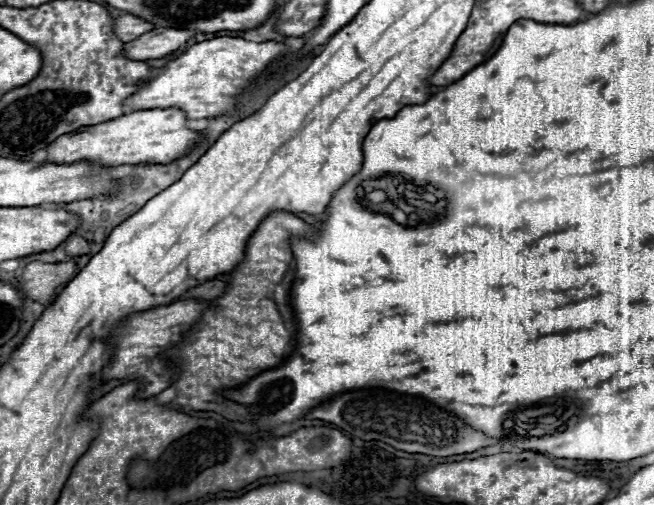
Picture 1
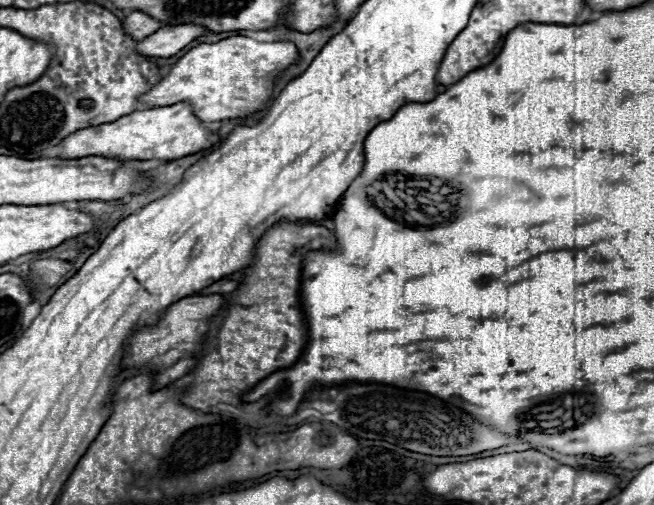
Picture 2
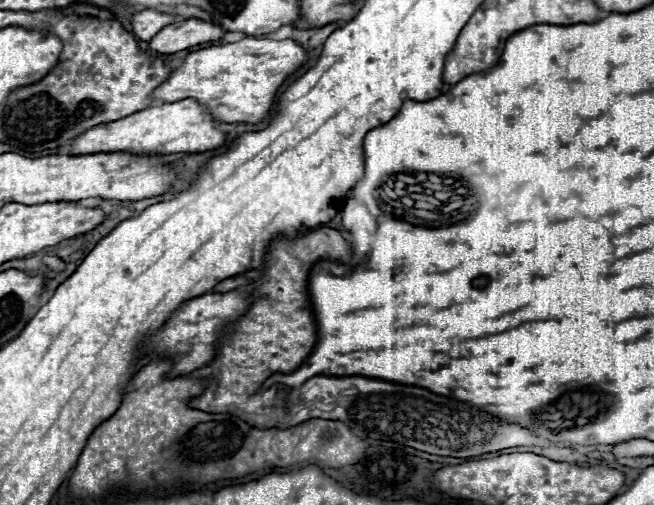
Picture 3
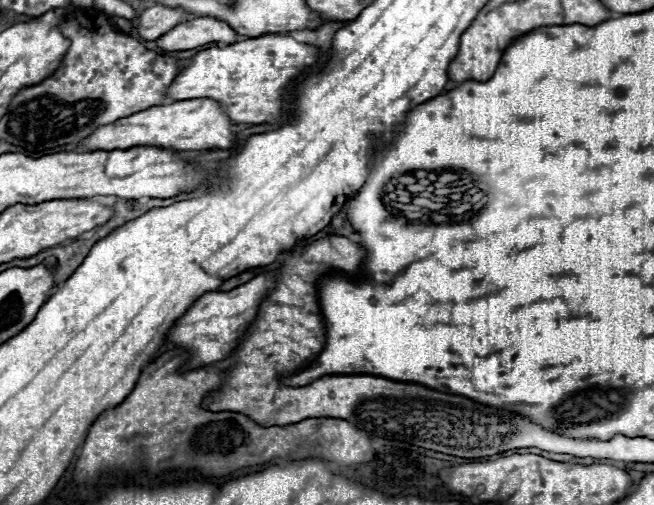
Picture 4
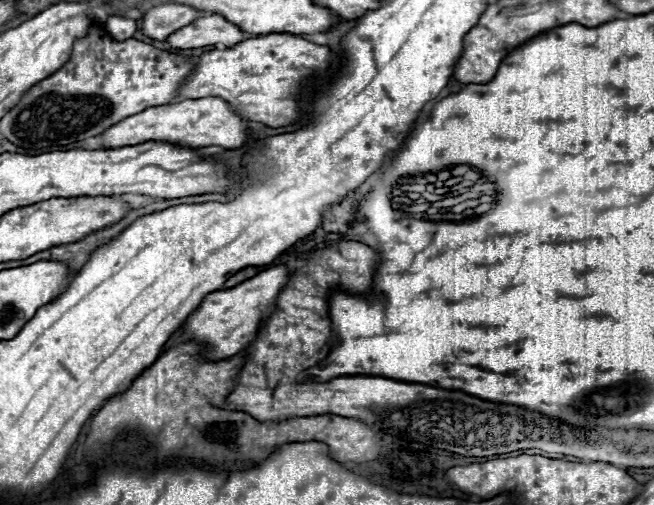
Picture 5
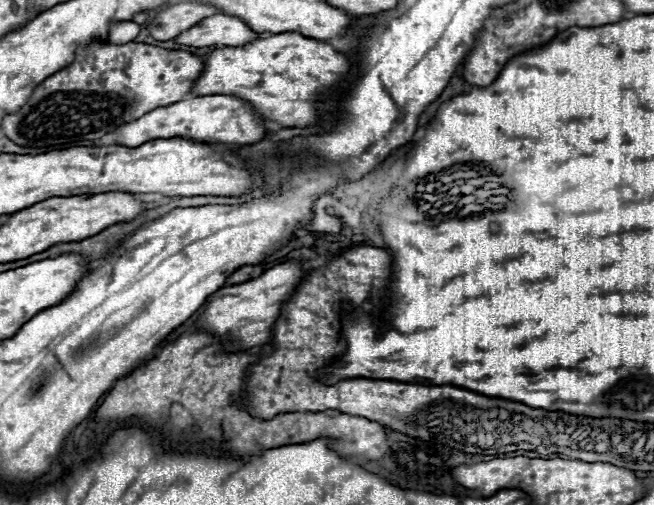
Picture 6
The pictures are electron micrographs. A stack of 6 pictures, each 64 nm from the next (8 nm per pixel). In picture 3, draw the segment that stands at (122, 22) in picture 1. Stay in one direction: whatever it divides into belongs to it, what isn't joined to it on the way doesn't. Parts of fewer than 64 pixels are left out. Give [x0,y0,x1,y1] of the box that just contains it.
[130,10,176,42]

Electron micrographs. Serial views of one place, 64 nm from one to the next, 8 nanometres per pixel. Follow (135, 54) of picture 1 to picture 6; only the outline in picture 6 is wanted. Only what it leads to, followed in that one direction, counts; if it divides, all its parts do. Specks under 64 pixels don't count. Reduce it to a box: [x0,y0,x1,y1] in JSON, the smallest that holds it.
[174,14,266,46]

